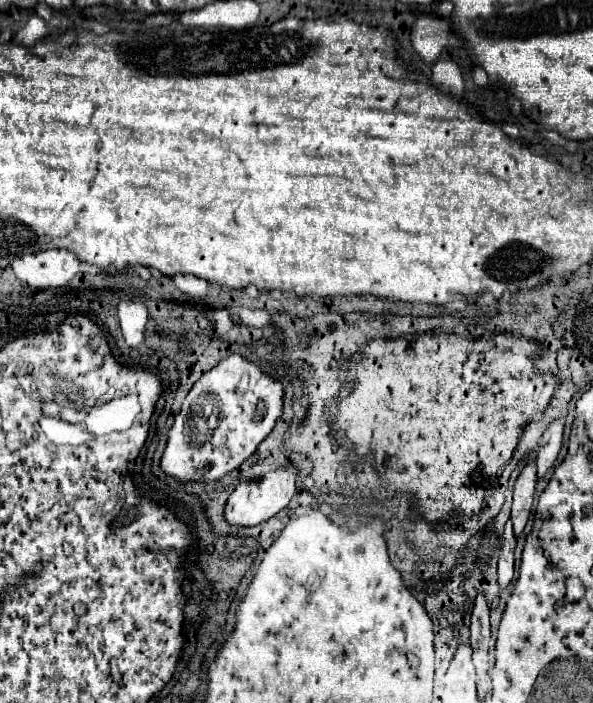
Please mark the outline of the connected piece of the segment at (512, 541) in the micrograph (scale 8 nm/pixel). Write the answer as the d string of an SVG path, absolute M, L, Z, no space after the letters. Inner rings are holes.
M508 522L504 528L504 540L502 540L502 550L500 550L500 560L498 560L498 586L500 588L506 588L512 582L514 548L516 548L516 538L512 532L512 524Z

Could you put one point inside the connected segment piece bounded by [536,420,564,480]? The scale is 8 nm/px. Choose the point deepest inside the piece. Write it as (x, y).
(551, 443)

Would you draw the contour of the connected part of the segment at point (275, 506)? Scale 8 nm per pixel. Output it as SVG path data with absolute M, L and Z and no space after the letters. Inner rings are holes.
M292 466L278 468L262 476L260 480L252 482L242 482L236 486L236 490L230 494L226 508L224 508L224 518L230 526L256 526L260 522L266 522L268 518L276 516L282 508L288 506L296 492L296 470Z

